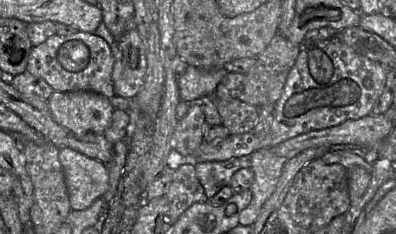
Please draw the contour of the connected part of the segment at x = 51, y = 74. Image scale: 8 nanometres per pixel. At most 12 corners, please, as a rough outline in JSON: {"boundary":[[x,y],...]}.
{"boundary":[[94,33],[32,47],[27,72],[55,92],[116,96],[115,57]]}

